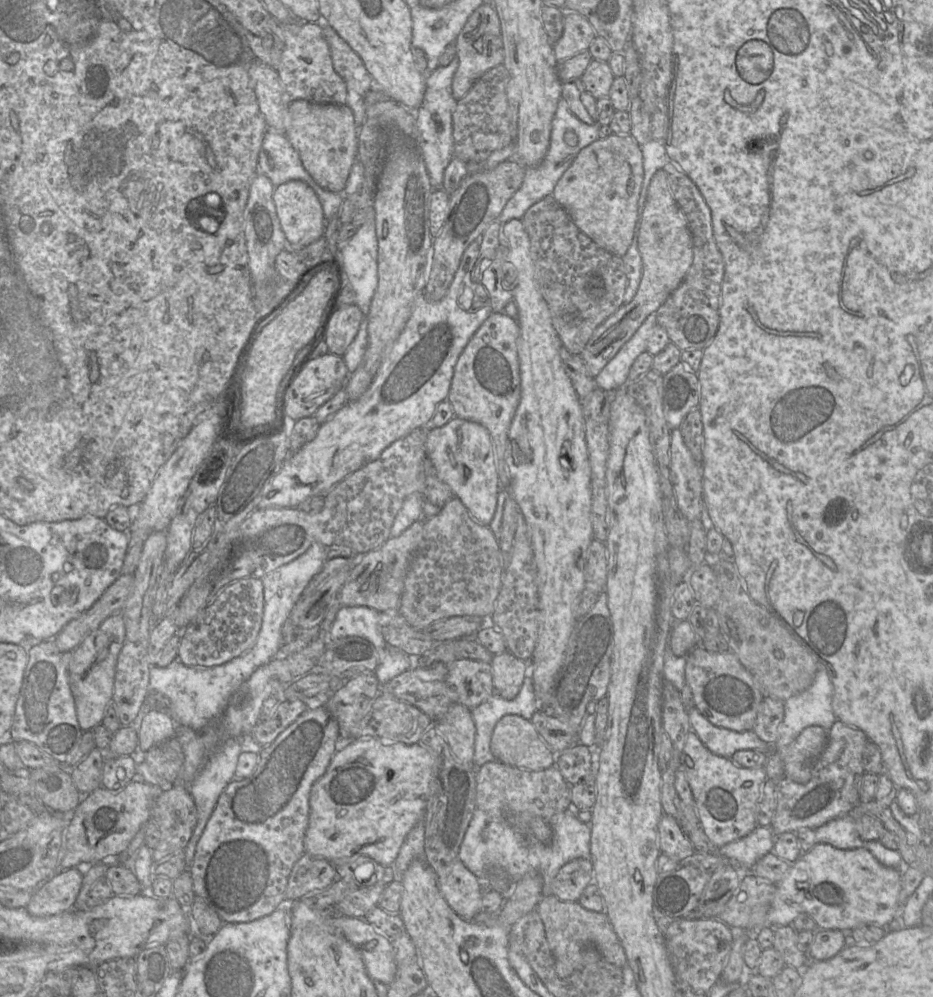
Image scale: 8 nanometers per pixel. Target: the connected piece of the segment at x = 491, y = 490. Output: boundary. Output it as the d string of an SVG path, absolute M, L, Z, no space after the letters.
M453 417L442 427L428 427L425 450L438 478L450 487L473 520L481 526L489 526L496 509L500 481L488 431L476 422Z

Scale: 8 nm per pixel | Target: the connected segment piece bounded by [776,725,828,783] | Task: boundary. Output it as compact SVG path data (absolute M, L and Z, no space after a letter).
M821 726L805 728L788 746L776 750L784 764L785 778L807 783L812 776L812 763L824 749L828 731Z

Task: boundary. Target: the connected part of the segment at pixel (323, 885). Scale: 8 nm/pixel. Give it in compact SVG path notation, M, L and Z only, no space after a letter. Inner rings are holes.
M305 853L292 868L285 897L300 900L314 891L326 889L337 879L338 873L330 861Z

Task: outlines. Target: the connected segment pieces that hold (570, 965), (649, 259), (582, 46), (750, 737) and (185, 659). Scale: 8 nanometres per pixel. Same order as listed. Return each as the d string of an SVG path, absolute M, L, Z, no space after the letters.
M554 895L542 896L536 911L544 924L559 978L567 978L583 968L583 950L587 948L596 948L608 963L621 969L627 964L625 950L605 911L591 911L581 906L578 901L562 901Z
M664 169L657 171L649 184L638 237L638 250L643 267L641 281L634 298L596 328L580 354L591 377L596 377L645 319L650 314L656 313L682 283L693 262L693 239L688 221L672 196Z
M578 12L566 13L563 22L562 36L553 45L558 62L588 50L591 42L598 36L588 19Z
M694 706L688 710L691 730L701 742L714 754L731 758L738 750L753 749L768 754L771 744L761 740L753 730L737 732L713 725Z
M242 578L222 588L212 602L181 632L177 659L189 667L224 664L251 649L261 629L263 584L259 578Z

